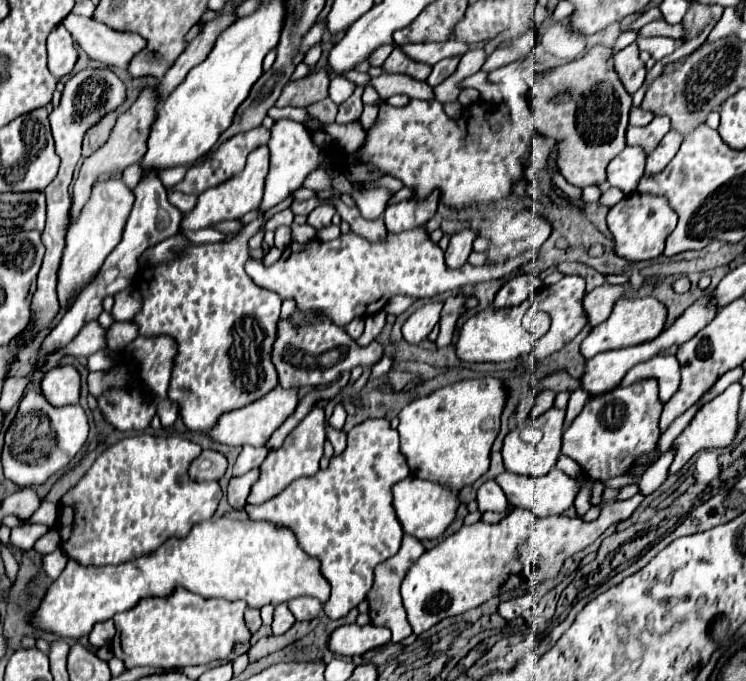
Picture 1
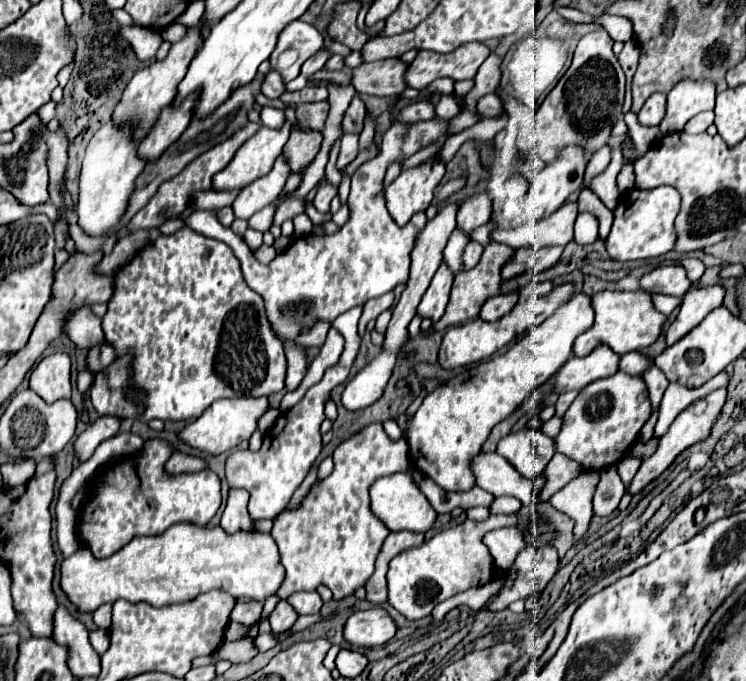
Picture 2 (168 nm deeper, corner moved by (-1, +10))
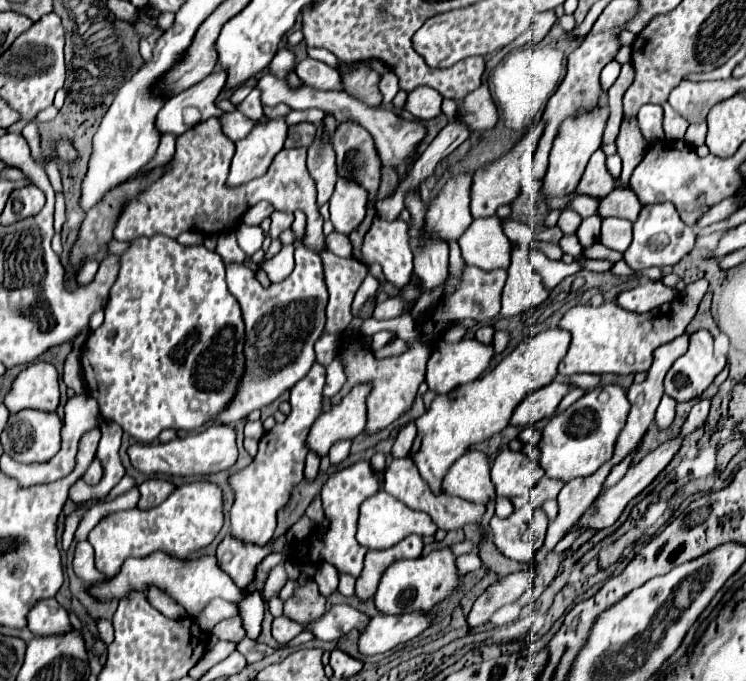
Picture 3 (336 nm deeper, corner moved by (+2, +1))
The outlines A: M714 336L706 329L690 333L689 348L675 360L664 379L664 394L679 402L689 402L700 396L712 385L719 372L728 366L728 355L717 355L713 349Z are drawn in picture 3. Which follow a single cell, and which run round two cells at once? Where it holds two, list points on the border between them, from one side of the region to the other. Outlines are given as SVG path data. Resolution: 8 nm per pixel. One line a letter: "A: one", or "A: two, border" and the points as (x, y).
A: one

